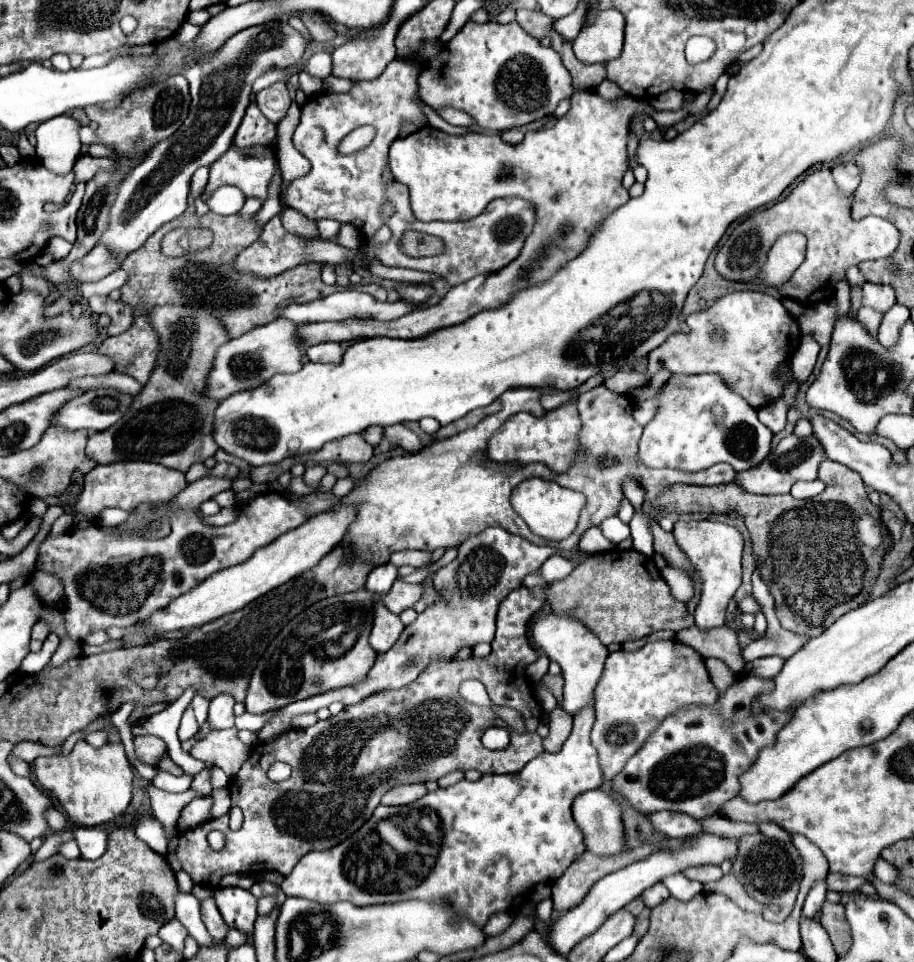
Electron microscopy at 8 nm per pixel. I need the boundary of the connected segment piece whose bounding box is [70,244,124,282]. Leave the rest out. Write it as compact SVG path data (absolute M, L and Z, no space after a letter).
M96 244L96 248L92 248L92 252L88 252L88 256L76 260L76 264L72 264L70 272L72 276L76 276L78 282L96 282L102 280L104 276L108 276L110 272L118 270L122 264L124 256L112 256L112 252L102 246Z

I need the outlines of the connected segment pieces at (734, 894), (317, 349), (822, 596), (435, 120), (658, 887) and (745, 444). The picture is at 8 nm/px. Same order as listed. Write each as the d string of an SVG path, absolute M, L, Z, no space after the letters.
M736 874L722 876L720 880L706 884L704 888L706 888L706 892L718 892L718 894L724 894L724 896L732 898L742 910L758 912L758 914L760 914L760 902L756 902L754 898L750 898L750 896L744 892L742 884L736 880Z
M316 344L312 348L308 348L308 358L312 362L324 362L324 364L340 364L344 350L342 344Z
M824 460L820 464L818 478L826 484L826 490L820 496L808 498L808 500L796 500L790 494L780 494L780 496L750 494L750 492L744 492L734 482L718 484L718 486L676 484L668 488L660 498L646 502L644 510L662 506L666 512L678 512L678 514L684 514L684 512L708 512L708 514L740 512L744 514L744 522L752 541L754 560L756 560L756 566L760 568L760 576L764 584L768 584L774 596L774 610L782 628L798 632L798 634L806 634L806 636L818 636L830 624L834 624L840 616L844 616L846 612L866 602L882 564L882 560L868 560L866 558L868 548L864 548L864 544L860 544L860 540L854 538L854 524L858 522L858 518L864 512L878 516L878 510L880 510L868 500L868 492L860 474L852 472L844 464Z
M427 105L423 106L423 112L427 117L428 125L432 128L436 128L452 135L462 135L466 134L466 132L470 132L468 127L452 126L448 124L436 113L435 110Z
M658 882L658 884L650 886L648 890L644 890L642 900L644 900L644 904L646 904L648 908L654 908L654 906L658 906L660 902L664 902L668 896L670 896L668 888L666 888L664 884L660 884L660 882Z
M674 374L666 386L660 390L658 398L662 400L662 408L656 418L646 424L644 434L640 438L640 460L650 468L672 468L682 472L700 472L718 462L728 462L736 468L736 472L750 470L764 462L770 454L772 430L758 420L756 410L736 392L732 392L716 374L702 376L684 376Z

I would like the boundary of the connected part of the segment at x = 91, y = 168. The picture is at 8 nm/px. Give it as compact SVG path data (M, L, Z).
M82 154L74 164L76 182L88 182L92 180L92 176L96 176L96 172L112 170L112 168L116 168L116 162L112 158L94 158L94 156Z

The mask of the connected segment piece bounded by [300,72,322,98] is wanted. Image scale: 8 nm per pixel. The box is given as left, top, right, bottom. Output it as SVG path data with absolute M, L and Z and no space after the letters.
M304 72L304 76L300 76L300 86L302 86L302 90L306 92L306 96L312 98L312 96L316 96L316 92L320 90L322 82L316 80L316 78L310 78L310 76Z

